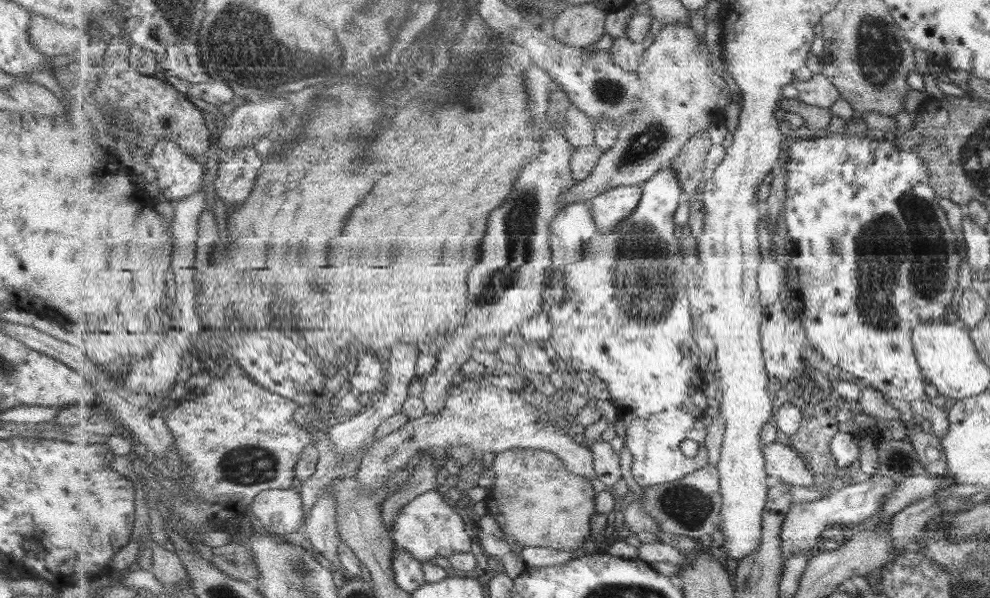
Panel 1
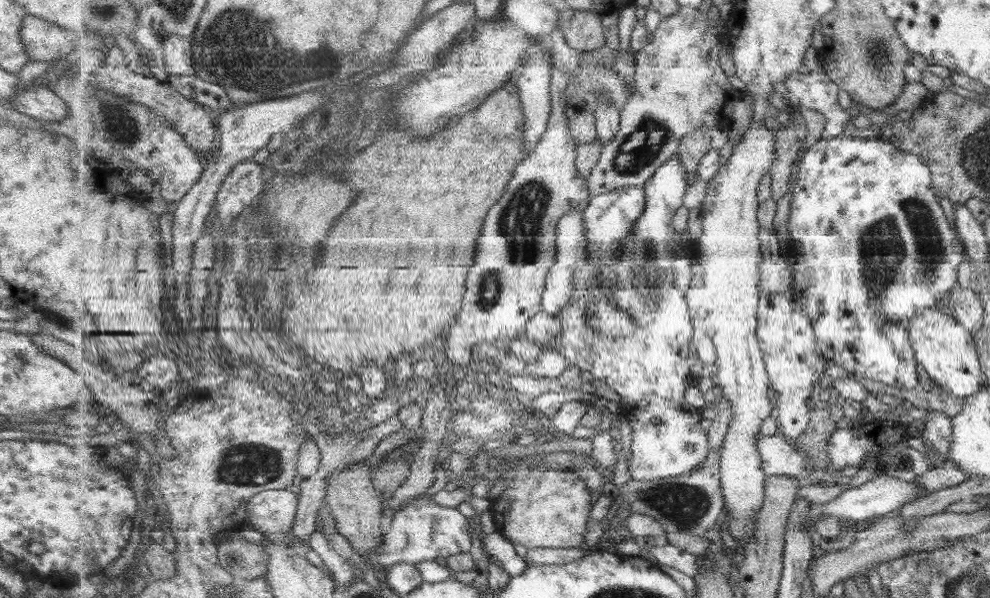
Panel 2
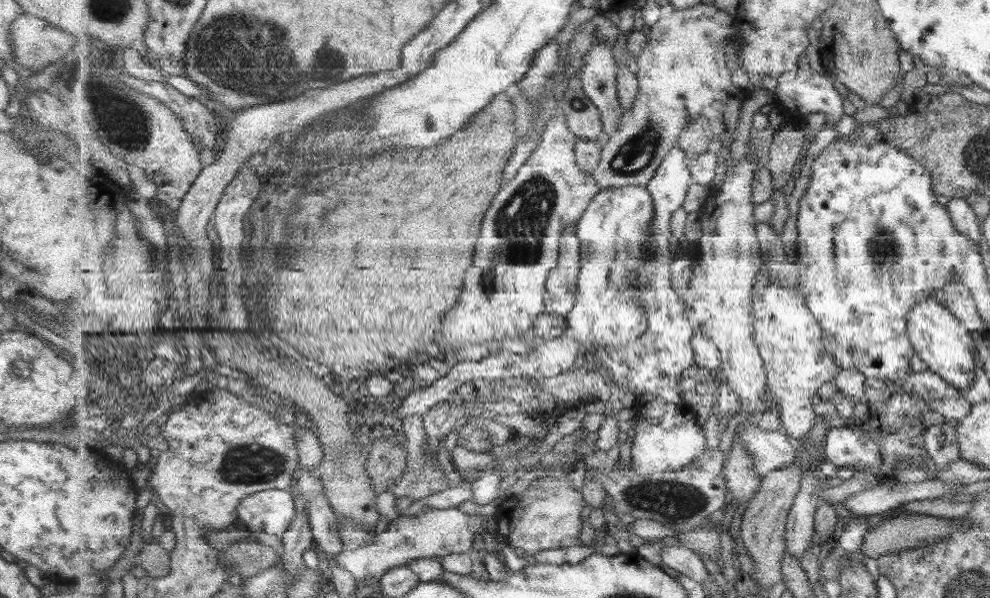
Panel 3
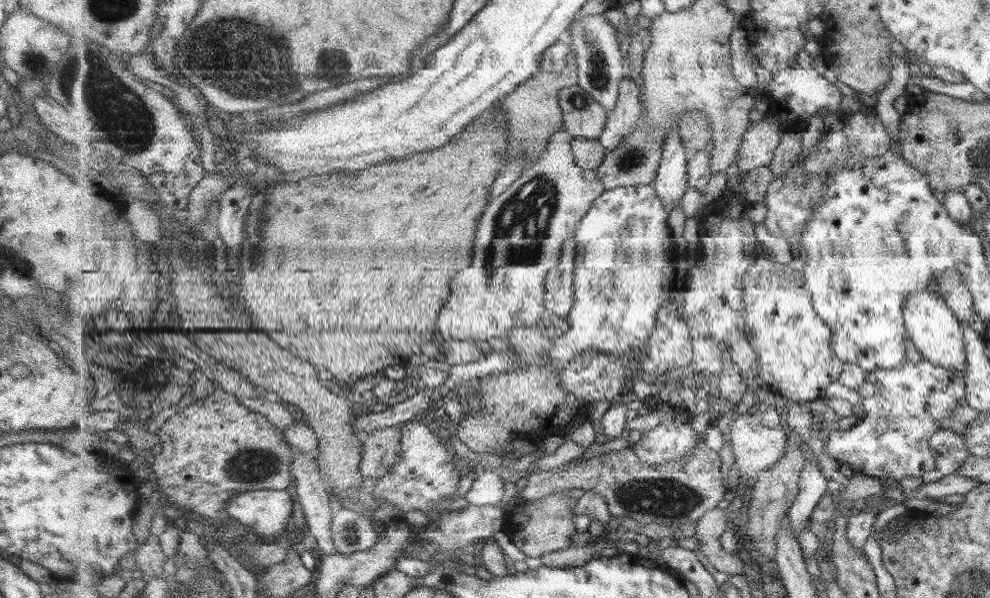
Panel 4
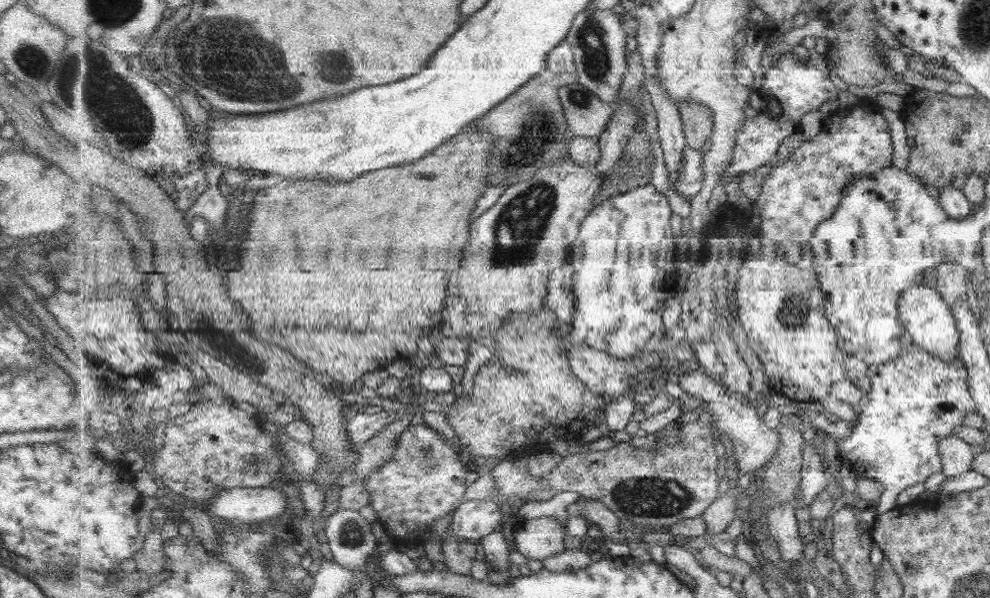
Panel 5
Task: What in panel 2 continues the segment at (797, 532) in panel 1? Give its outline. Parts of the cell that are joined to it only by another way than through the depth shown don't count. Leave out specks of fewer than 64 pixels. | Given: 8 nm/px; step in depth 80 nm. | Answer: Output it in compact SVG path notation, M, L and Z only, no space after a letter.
M882 472L875 473L865 484L855 488L845 489L838 497L832 501L823 504L814 504L810 510L810 528L816 528L816 522L828 514L828 516L837 516L840 520L853 520L858 525L872 517L881 516L900 508L903 504L914 501L917 497L922 497L929 492L924 492L920 486L913 482L897 480L892 476L887 476Z

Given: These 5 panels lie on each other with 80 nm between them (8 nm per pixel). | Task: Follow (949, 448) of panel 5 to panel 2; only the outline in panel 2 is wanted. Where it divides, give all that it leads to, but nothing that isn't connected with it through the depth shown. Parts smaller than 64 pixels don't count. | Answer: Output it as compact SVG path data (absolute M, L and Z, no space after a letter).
M927 410L924 429L920 439L925 440L936 453L945 457L951 442L950 418L944 413Z

